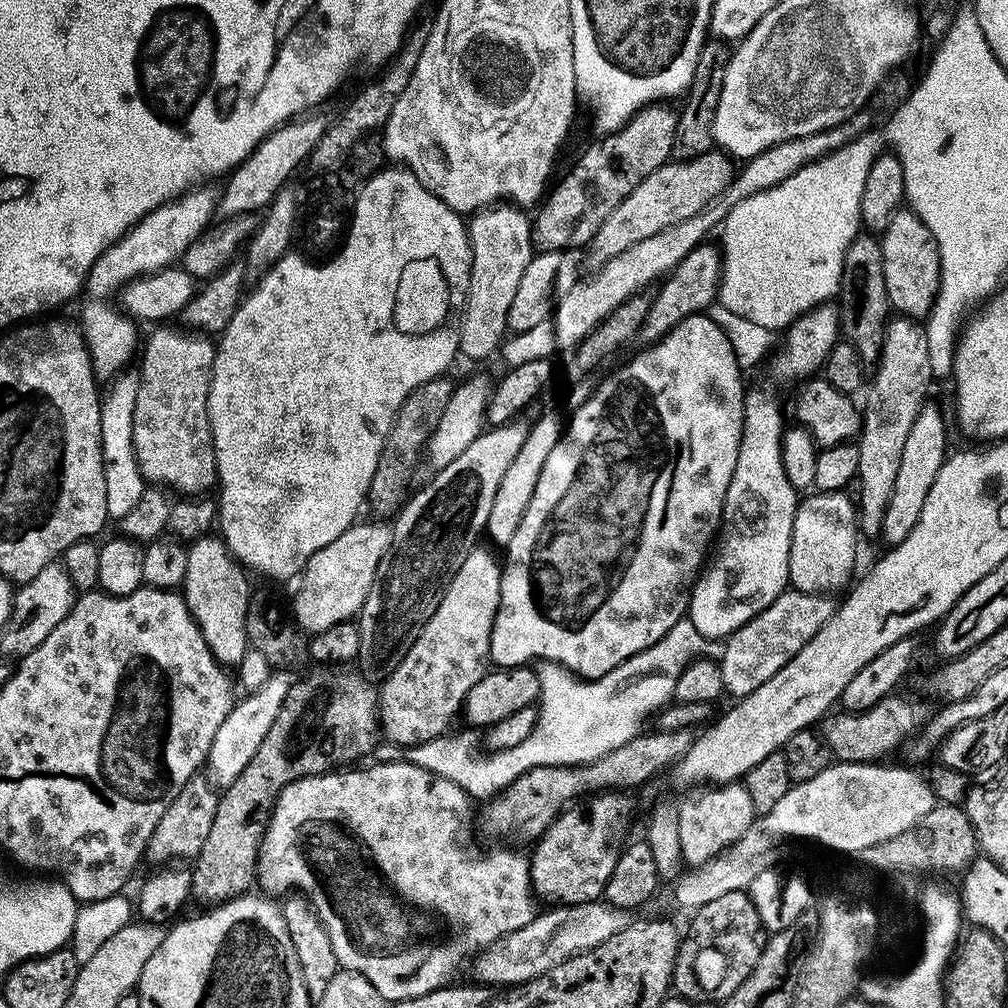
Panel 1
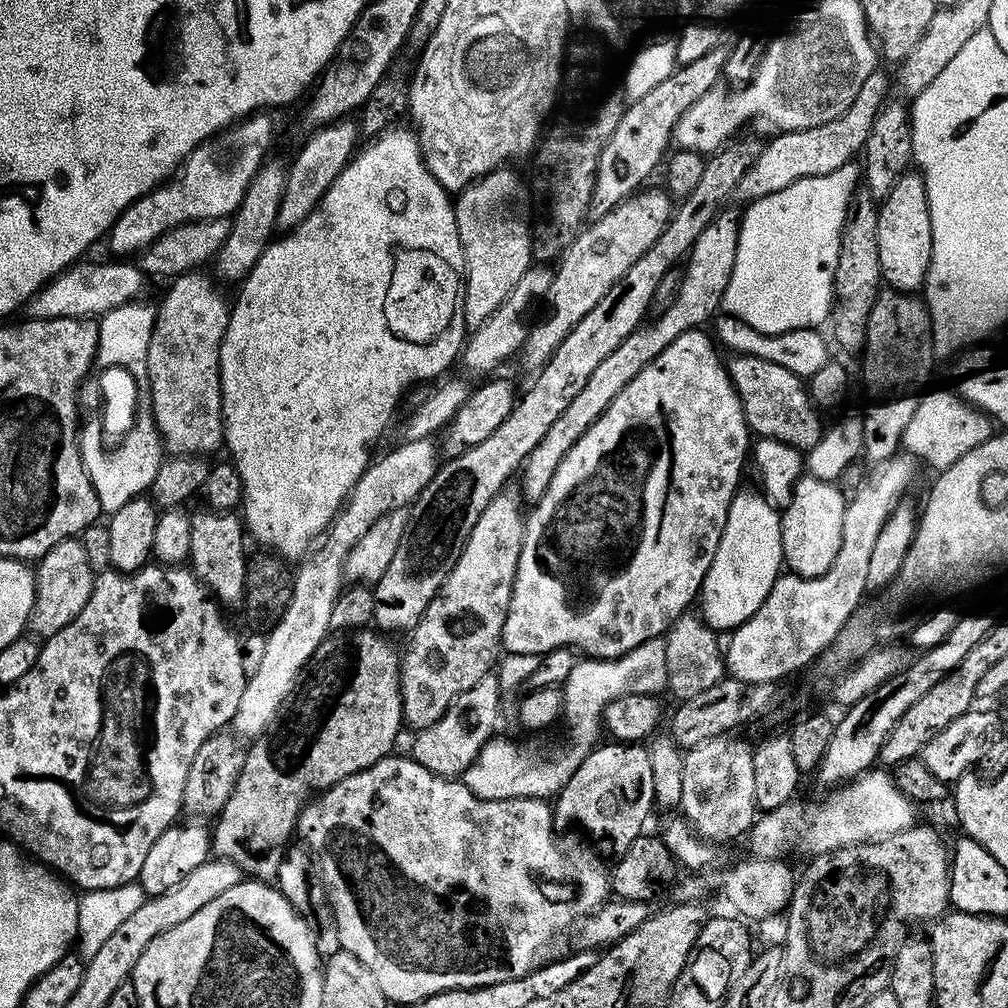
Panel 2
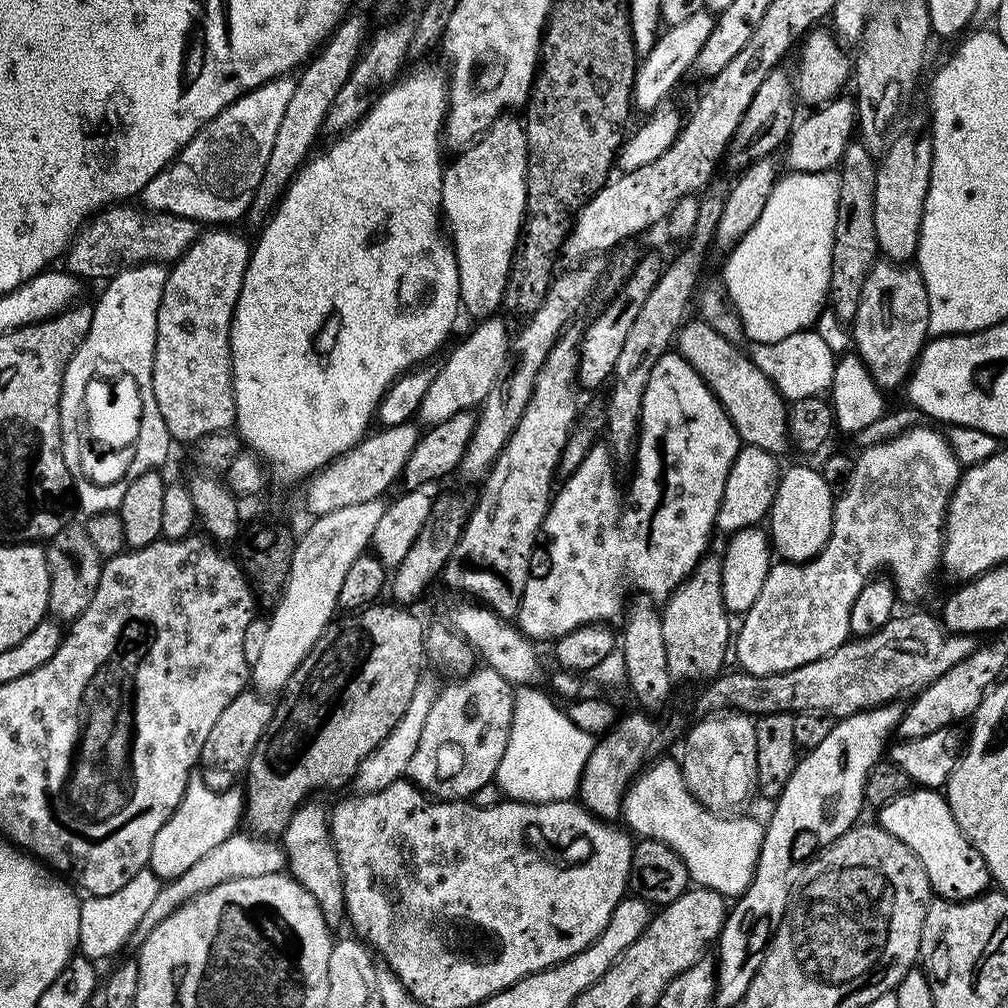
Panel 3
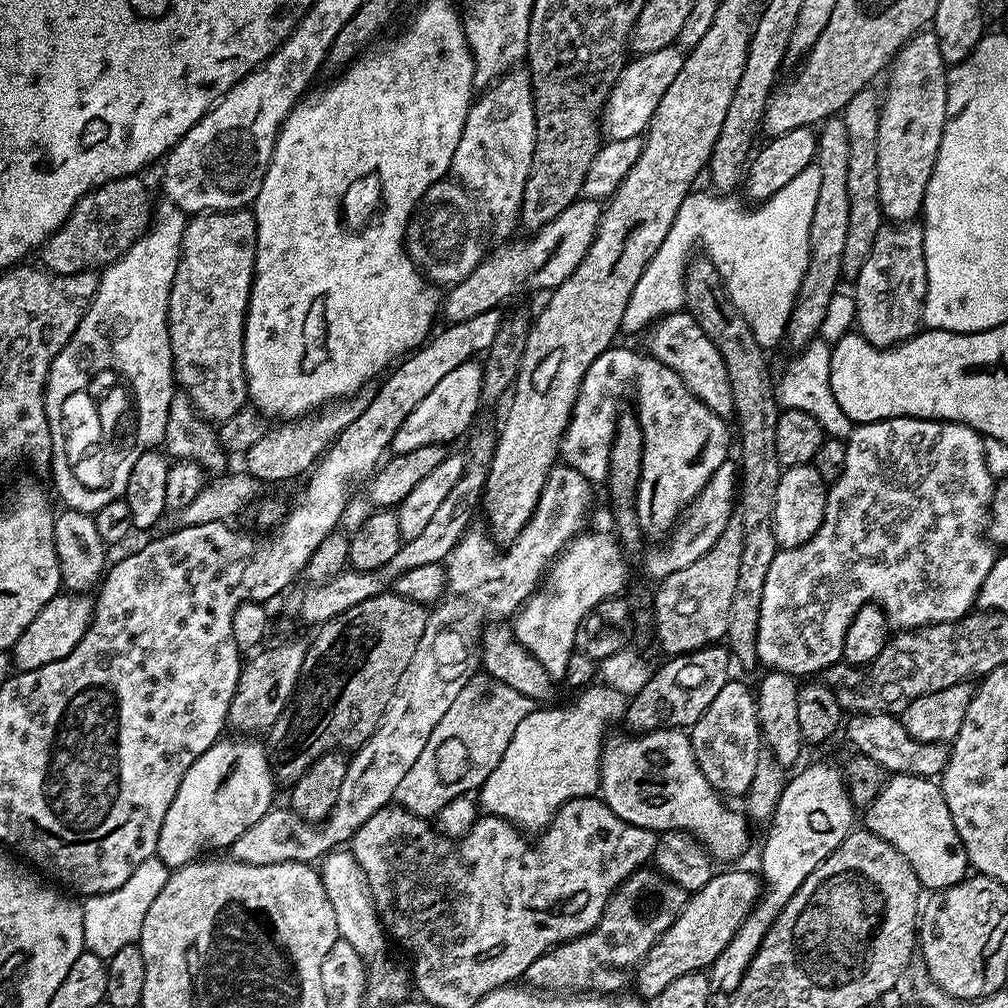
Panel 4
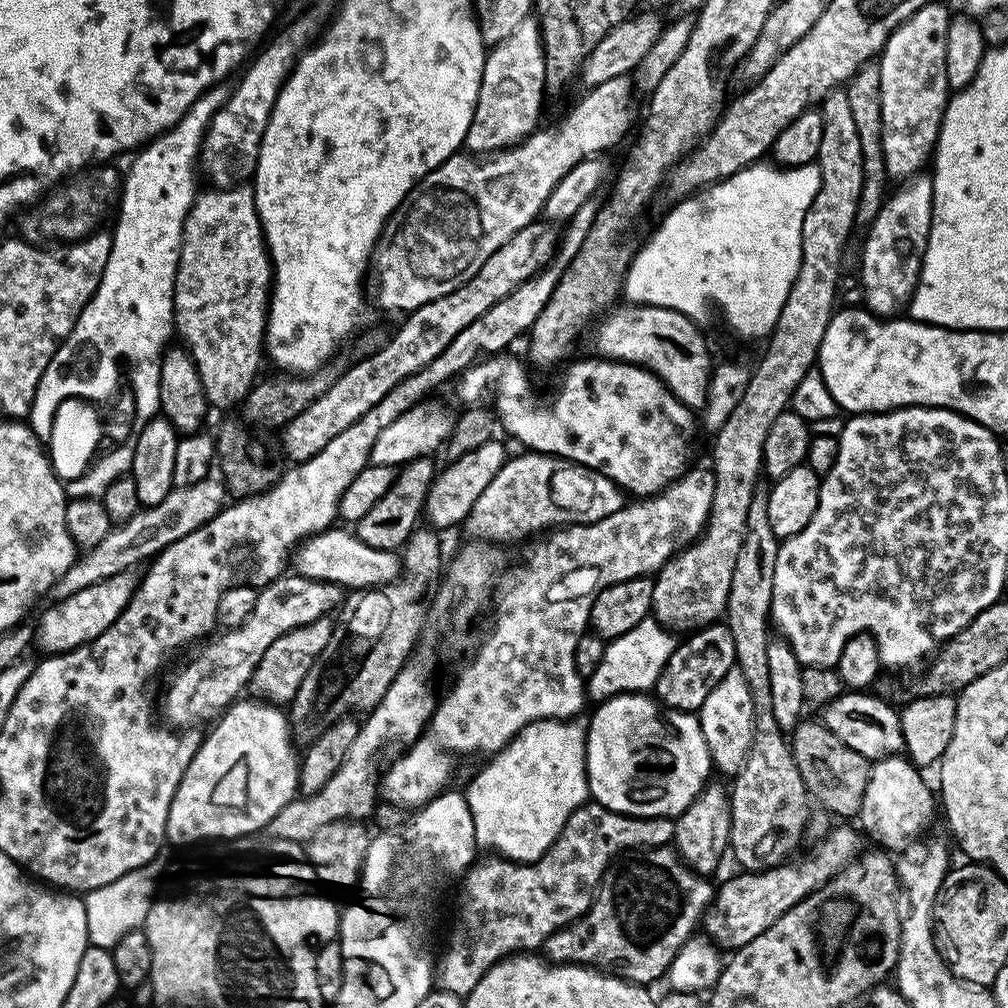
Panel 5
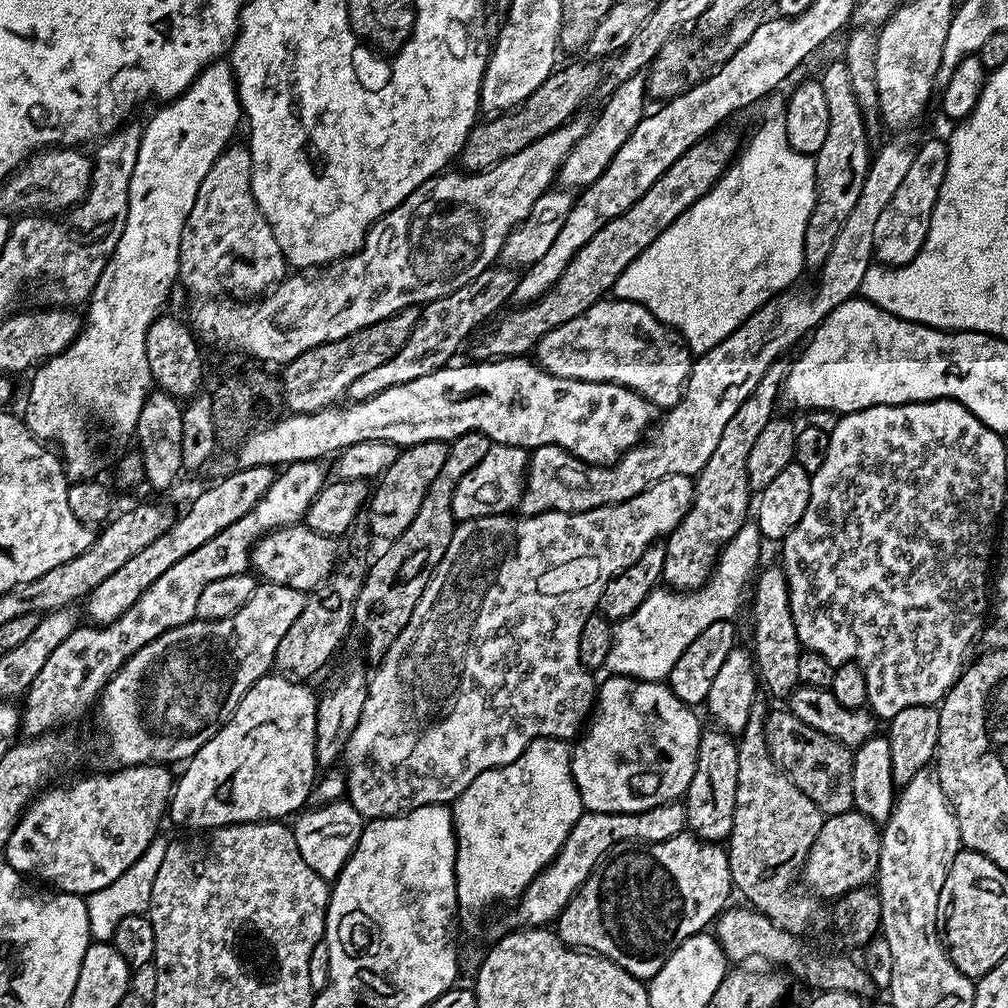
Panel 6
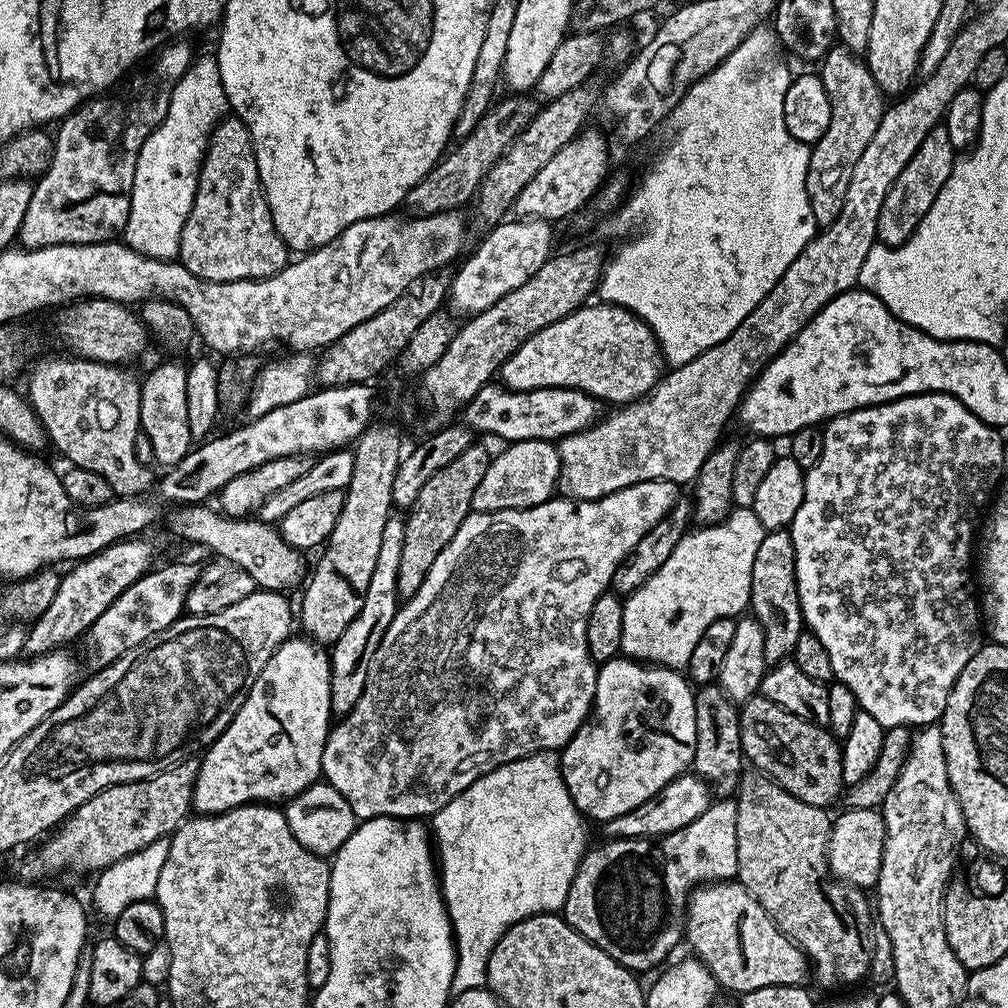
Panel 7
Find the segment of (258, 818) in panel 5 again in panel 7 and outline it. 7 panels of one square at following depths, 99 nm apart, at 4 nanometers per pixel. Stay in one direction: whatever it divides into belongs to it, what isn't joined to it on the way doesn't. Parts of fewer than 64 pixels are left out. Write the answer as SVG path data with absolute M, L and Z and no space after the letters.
M289 638L285 640L281 644L280 649L270 658L270 662L266 662L266 666L262 666L262 674L258 674L258 678L252 684L252 689L248 692L246 702L242 702L238 714L234 714L230 726L226 726L226 730L222 735L215 742L208 745L203 753L200 760L200 769L198 770L198 778L194 786L194 794L192 795L192 807L197 813L206 816L217 816L219 812L229 812L230 809L240 808L243 804L270 804L276 806L281 802L294 799L299 792L306 790L310 785L317 783L321 779L322 754L328 741L330 725L334 720L332 707L330 706L330 656L321 645L313 642L311 639L299 639Z

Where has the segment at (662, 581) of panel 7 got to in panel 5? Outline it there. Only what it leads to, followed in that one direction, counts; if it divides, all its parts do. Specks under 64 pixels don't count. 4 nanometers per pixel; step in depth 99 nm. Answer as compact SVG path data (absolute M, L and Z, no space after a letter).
M654 618L638 622L638 626L626 630L618 638L607 641L604 645L602 663L598 670L586 678L586 696L589 701L609 700L618 694L627 692L651 693L658 682L658 674L670 662L670 654L674 654L678 640L669 629Z

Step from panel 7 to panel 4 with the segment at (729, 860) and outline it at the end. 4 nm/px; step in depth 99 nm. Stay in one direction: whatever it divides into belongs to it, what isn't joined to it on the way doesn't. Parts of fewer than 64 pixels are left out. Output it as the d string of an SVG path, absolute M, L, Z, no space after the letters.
M648 866L637 868L614 890L595 928L565 944L555 944L528 967L527 987L549 994L619 993L633 969L679 918L685 899L686 893L662 873Z

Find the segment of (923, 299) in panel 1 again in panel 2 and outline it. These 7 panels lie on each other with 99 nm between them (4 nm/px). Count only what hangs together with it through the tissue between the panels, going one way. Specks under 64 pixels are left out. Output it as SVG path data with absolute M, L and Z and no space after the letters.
M909 170L878 204L878 262L883 283L898 292L919 293L928 278L931 257L932 227L924 177Z

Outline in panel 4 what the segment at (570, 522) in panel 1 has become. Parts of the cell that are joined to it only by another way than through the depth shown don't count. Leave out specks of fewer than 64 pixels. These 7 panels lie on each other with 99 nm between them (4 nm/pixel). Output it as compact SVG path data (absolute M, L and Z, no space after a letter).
M613 346L606 349L586 370L572 420L560 443L560 456L565 465L578 470L590 482L603 481L608 475L612 439L615 436L620 399L631 384L636 384L634 411L644 432L640 484L636 490L637 518L645 537L663 537L671 533L696 495L718 470L729 463L728 428L725 417L714 414L686 386L670 366L649 355L639 356L632 348Z

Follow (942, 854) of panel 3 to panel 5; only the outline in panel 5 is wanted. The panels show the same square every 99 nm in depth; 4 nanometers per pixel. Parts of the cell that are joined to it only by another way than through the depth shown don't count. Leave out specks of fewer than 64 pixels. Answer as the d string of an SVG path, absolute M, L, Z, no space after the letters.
M903 755L887 756L884 760L875 761L870 767L870 782L866 782L866 794L862 794L862 806L858 817L859 827L863 835L872 840L877 840L879 847L884 850L900 850L909 842L917 839L928 828L932 820L932 811L937 811L938 804L934 799L934 792L928 789L928 784L920 776L915 764Z

